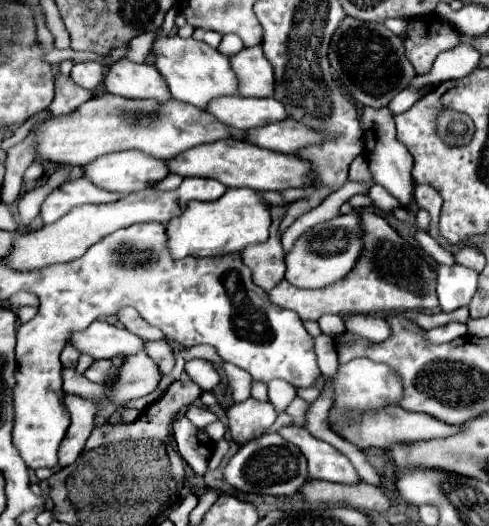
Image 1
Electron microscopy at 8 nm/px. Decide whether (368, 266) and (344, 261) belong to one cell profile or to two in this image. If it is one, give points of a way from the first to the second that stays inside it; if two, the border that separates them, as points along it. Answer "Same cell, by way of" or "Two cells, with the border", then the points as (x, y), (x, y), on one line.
Two cells, with the border (285, 279), (292, 286), (304, 290), (324, 289), (326, 286), (343, 281), (355, 269), (360, 256), (364, 253), (363, 228), (358, 211)

